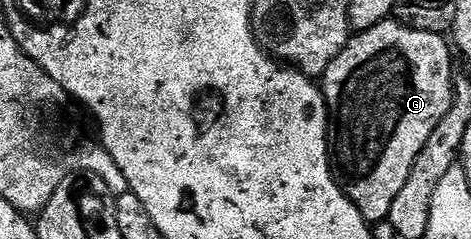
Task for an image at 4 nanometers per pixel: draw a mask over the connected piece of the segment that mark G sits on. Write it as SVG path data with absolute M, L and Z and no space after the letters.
M396 19L380 21L375 27L350 36L341 54L327 67L323 92L331 122L333 176L367 222L388 218L391 203L395 203L395 195L399 195L403 183L407 183L407 175L411 175L419 151L423 151L427 139L431 139L431 131L439 127L439 119L451 111L454 54L450 42L445 40L442 34L412 29Z

